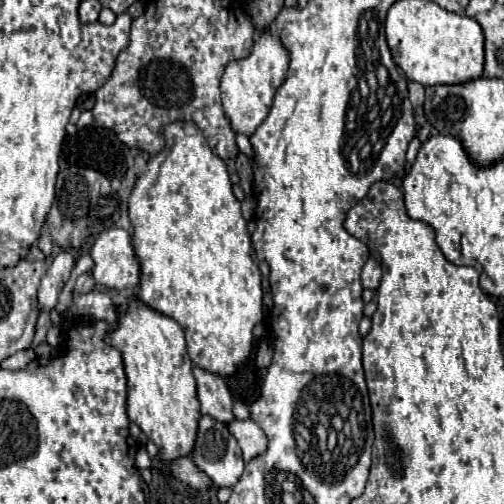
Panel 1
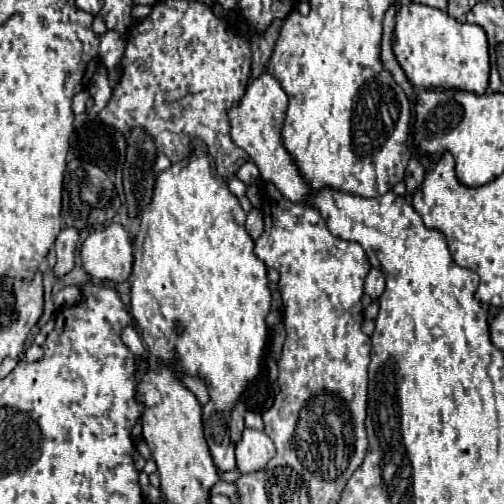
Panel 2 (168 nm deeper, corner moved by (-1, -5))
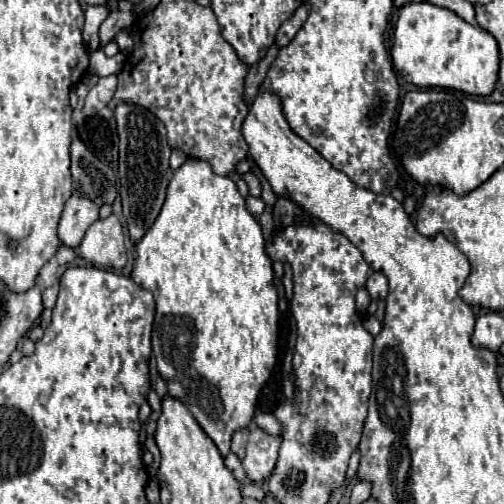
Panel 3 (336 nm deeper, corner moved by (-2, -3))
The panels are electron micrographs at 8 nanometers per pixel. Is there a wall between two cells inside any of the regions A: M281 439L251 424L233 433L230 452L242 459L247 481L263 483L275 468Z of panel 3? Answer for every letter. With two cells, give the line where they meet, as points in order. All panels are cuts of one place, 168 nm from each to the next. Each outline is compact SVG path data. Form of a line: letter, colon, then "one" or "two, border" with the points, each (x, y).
A: two, border (250, 427), (246, 443), (242, 459)

